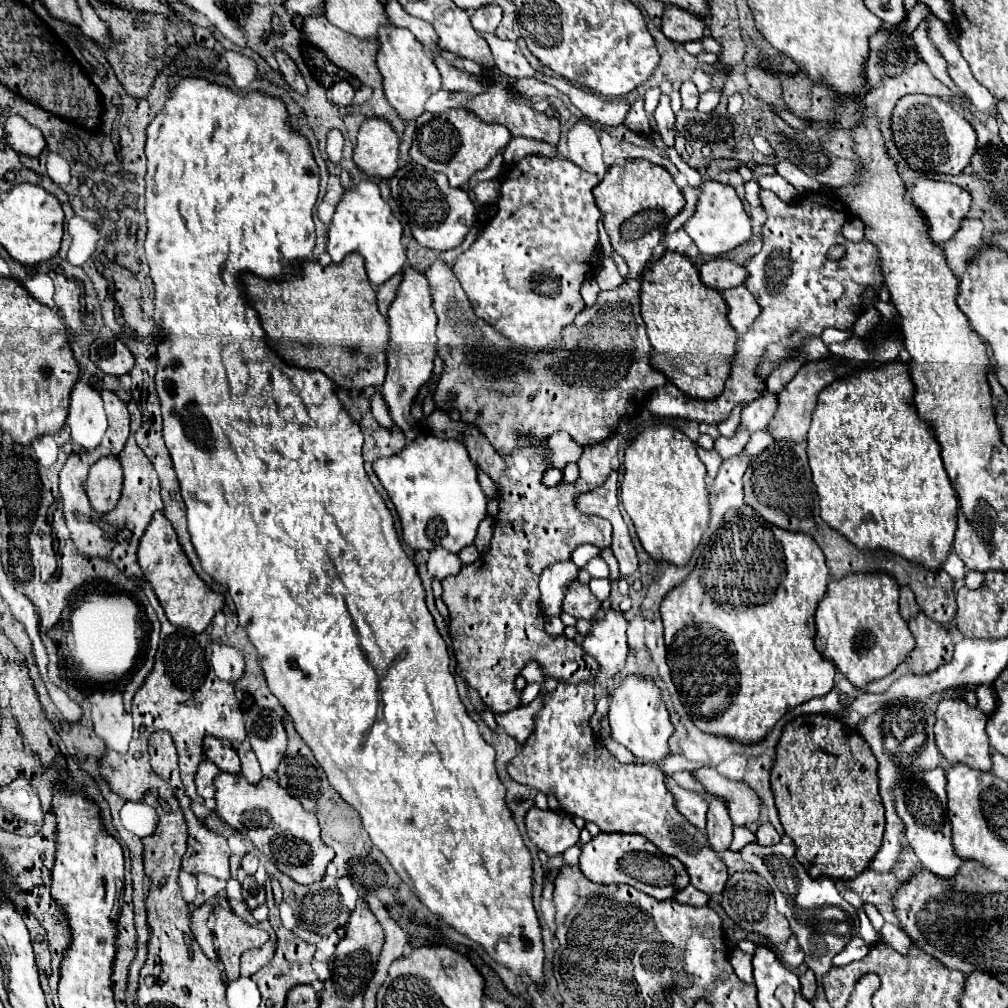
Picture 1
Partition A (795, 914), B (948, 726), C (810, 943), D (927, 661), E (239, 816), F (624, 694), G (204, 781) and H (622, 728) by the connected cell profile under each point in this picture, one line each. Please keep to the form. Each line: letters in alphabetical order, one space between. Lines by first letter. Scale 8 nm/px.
A C
B
D
E
F H
G

